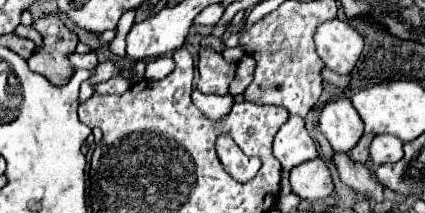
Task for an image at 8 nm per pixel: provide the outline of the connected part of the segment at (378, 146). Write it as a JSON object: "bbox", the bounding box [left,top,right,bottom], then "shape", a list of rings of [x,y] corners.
{"bbox":[371,136,403,166],"shape":[[[375,136],[371,142],[371,162],[375,166],[397,162],[403,156],[403,142],[395,136]]]}

